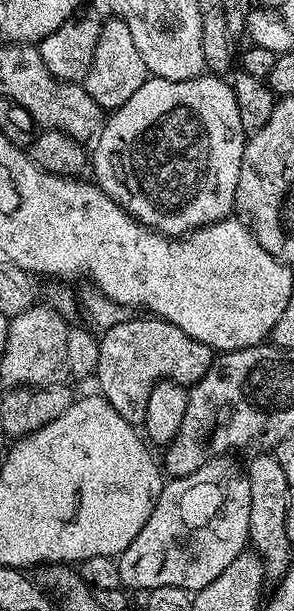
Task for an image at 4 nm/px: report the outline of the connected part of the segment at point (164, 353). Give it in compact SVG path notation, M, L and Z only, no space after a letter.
M140 317L123 318L108 325L101 340L98 339L93 360L93 373L102 399L132 426L144 423L153 384L162 380L195 384L205 376L215 359L214 351L207 344L197 343L167 320Z

